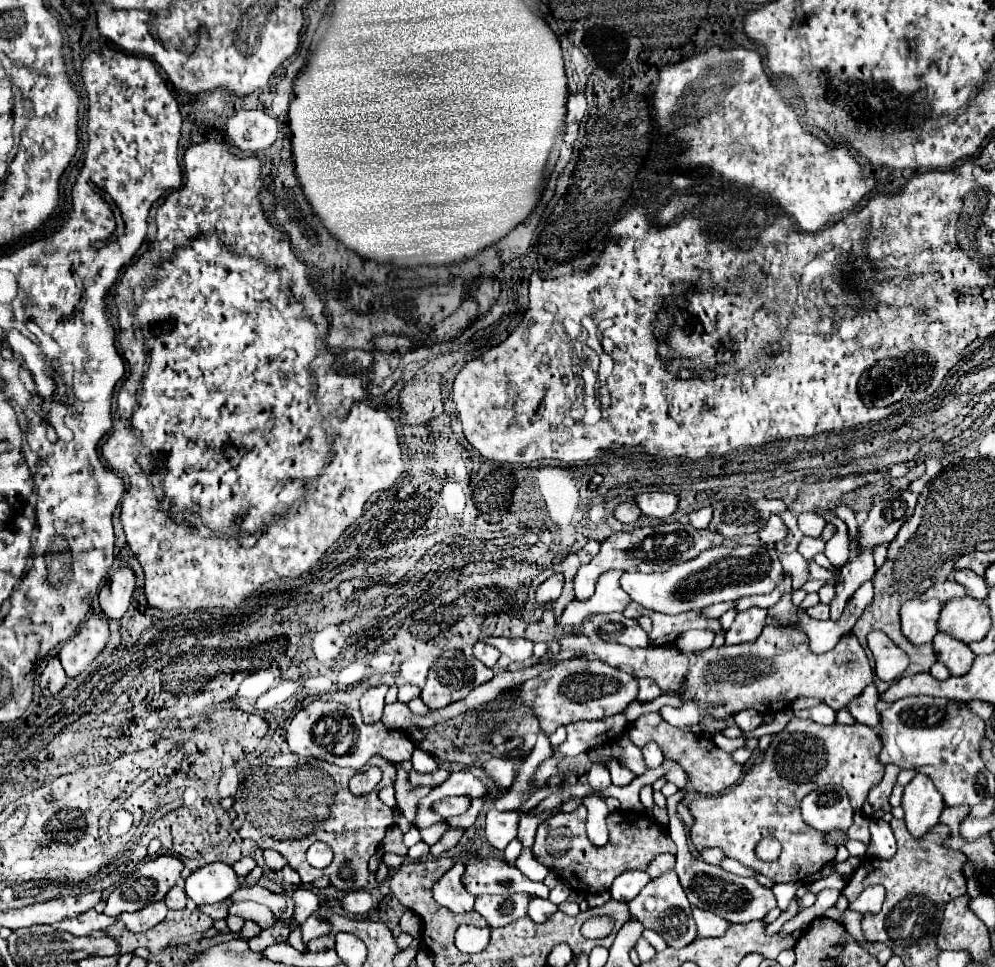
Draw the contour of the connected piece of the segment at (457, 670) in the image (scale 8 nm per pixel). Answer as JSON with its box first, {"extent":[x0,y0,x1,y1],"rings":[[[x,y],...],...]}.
{"extent":[421,653,493,703],"rings":[[[443,653],[429,669],[421,699],[427,703],[459,701],[465,699],[473,687],[487,683],[493,675],[493,669],[485,667],[475,657],[451,657],[451,653]]]}

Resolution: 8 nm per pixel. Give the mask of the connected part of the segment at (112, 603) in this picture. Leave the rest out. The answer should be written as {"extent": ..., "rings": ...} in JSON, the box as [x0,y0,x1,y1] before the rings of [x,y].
{"extent":[99,565,135,619],"rings":[[[129,565],[117,567],[113,575],[105,579],[105,585],[99,591],[101,611],[109,619],[121,619],[127,607],[131,605],[131,595],[135,589],[135,573]]]}

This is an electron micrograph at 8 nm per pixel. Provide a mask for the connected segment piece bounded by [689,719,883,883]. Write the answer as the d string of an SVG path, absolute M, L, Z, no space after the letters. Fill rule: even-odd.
M791 719L787 727L781 733L771 735L769 749L761 755L761 761L755 763L741 783L737 783L731 793L725 793L721 797L705 795L691 801L689 811L695 817L695 825L691 829L691 841L699 847L719 847L723 849L725 857L737 859L749 869L755 869L757 873L773 879L773 883L797 883L819 871L829 859L835 857L837 847L827 843L825 833L811 829L807 823L801 821L799 805L801 799L817 789L819 785L837 783L847 789L849 799L855 811L861 811L867 793L873 785L877 785L883 779L883 765L877 761L877 753L881 749L881 739L875 733L875 729L855 723L855 725L819 725L809 719ZM763 837L775 837L781 843L781 855L775 861L763 861L757 857L755 847Z

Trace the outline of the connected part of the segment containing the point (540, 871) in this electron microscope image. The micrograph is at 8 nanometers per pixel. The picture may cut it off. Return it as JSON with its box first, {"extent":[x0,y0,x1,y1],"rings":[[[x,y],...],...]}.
{"extent":[517,849,549,881],"rings":[[[523,849],[523,851],[521,851],[519,861],[517,861],[517,867],[519,867],[529,879],[535,879],[535,881],[543,881],[545,875],[549,873],[547,867],[541,865],[541,863],[533,857],[531,849]]]}

